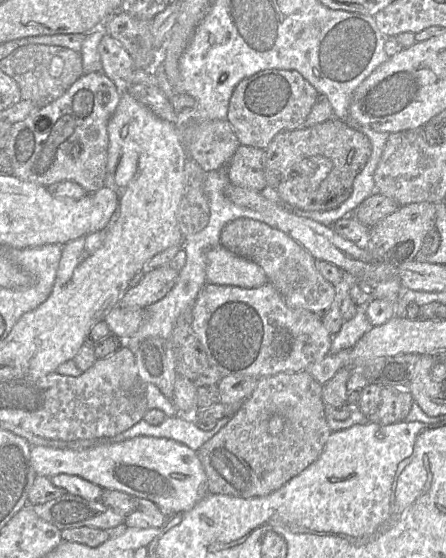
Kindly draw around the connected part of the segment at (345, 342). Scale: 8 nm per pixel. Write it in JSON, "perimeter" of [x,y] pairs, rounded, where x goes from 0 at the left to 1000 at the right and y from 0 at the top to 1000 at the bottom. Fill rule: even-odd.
{"perimeter":[[[834,539],[800,548],[798,565],[785,575],[769,577],[765,590],[744,602],[740,636],[771,625],[787,625],[827,591],[836,588],[823,570],[823,552]]]}

